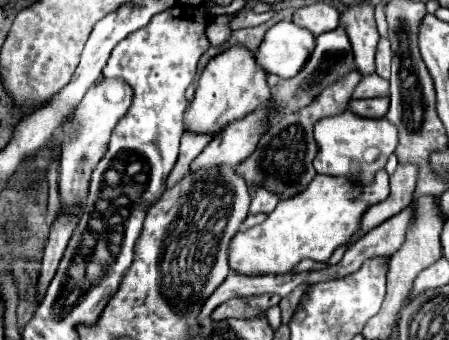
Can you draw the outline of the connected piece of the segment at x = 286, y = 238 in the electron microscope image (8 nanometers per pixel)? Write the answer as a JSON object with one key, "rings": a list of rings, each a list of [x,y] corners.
{"rings":[[[386,170],[376,172],[370,184],[360,184],[346,180],[344,176],[324,176],[316,178],[306,186],[304,192],[294,198],[282,200],[268,218],[246,230],[238,232],[230,242],[230,268],[244,276],[260,274],[288,274],[302,258],[312,258],[316,262],[326,262],[338,246],[348,246],[354,234],[360,230],[360,218],[364,212],[386,200],[388,174]]]}

